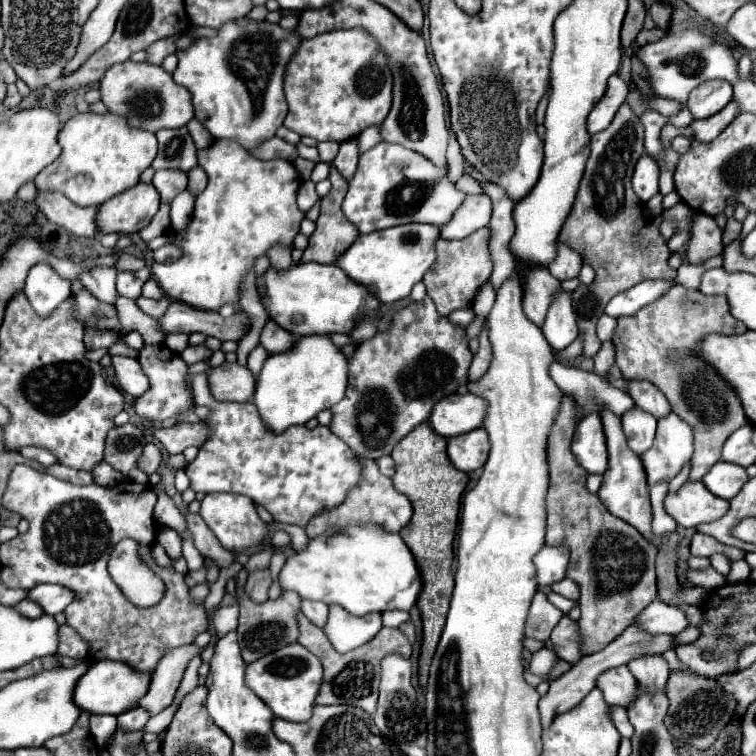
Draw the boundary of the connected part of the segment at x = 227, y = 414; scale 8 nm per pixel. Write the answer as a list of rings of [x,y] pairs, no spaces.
[[[209,370],[193,376],[195,404],[211,410],[203,424],[209,430],[207,440],[199,448],[197,458],[185,468],[191,490],[195,492],[237,492],[249,496],[263,506],[275,522],[305,526],[319,510],[333,508],[345,500],[349,488],[361,478],[359,466],[353,460],[351,448],[333,436],[327,426],[307,430],[305,426],[291,426],[283,434],[271,434],[259,418],[251,402],[217,402],[209,394]]]

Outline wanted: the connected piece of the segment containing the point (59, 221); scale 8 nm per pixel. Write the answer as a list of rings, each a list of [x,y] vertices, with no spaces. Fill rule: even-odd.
[[[39,192],[35,204],[39,210],[57,226],[63,226],[75,236],[95,236],[95,214],[97,208],[81,208],[75,206],[71,200],[67,200],[61,192]]]

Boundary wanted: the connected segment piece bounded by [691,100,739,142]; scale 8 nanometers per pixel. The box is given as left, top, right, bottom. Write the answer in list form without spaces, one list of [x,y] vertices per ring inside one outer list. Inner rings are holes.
[[[735,100],[729,102],[729,106],[725,106],[725,110],[721,110],[721,114],[715,114],[713,118],[707,118],[707,120],[695,120],[691,124],[691,128],[695,130],[695,136],[697,140],[701,142],[711,142],[715,140],[727,124],[733,122],[733,118],[739,114],[739,104]]]

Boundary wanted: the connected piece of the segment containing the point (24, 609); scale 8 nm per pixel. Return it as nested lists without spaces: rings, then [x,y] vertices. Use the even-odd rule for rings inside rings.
[[[25,598],[25,600],[21,600],[17,606],[15,606],[23,616],[27,616],[27,618],[39,618],[39,616],[43,616],[45,612],[41,610],[41,606],[37,604],[37,602],[33,602],[33,600],[29,600],[29,598]]]

